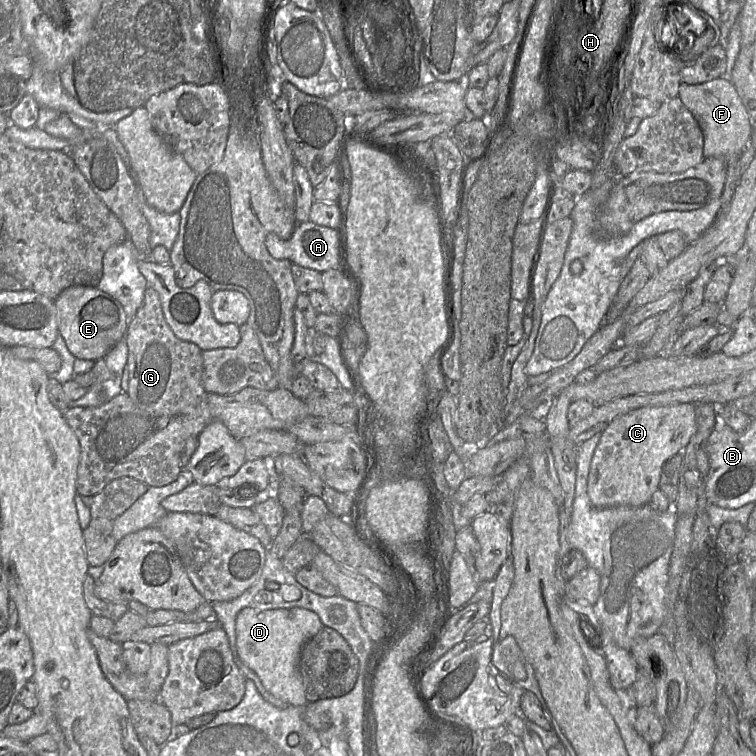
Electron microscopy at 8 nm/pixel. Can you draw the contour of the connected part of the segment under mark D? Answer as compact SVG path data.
M243 608L236 617L236 648L239 659L260 679L264 688L273 696L292 706L305 706L308 701L305 695L302 676L299 671L299 660L304 644L324 627L319 616L303 608L269 609Z

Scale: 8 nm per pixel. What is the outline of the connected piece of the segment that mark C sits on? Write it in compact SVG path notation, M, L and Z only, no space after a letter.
M692 403L643 407L616 417L601 432L600 441L593 454L587 482L591 504L596 508L640 507L648 504L653 493L659 489L663 464L675 454L682 453L696 430L696 405Z

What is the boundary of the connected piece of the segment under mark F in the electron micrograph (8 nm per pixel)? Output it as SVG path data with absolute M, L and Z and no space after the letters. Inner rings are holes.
M718 78L702 84L681 83L678 98L698 122L704 138L705 158L738 158L751 139L754 123L738 95L734 84Z

